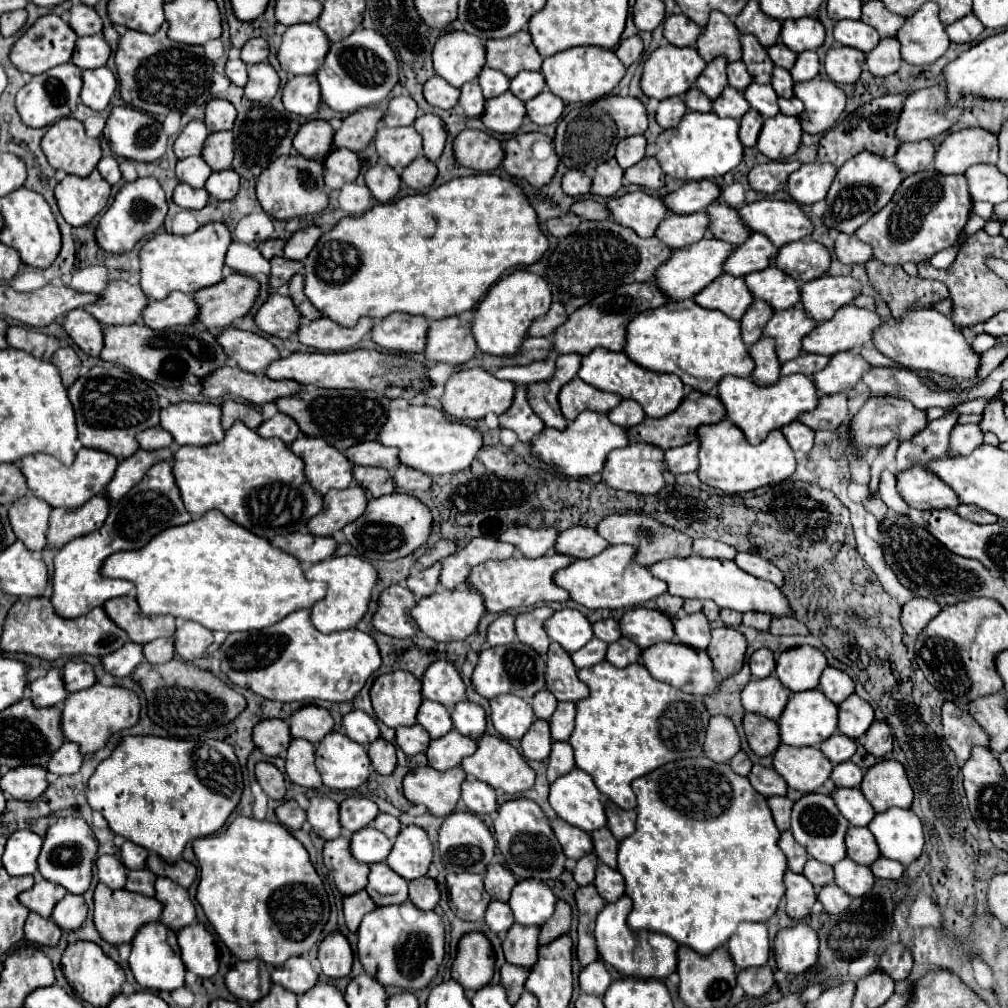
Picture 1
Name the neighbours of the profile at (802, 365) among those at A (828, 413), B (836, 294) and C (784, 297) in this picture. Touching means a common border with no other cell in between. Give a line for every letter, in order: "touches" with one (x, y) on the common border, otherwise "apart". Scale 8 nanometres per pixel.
A: apart
B: apart
C: apart

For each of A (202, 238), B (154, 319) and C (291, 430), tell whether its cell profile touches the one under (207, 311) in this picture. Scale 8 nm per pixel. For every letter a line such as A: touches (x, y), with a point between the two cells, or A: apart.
A: touches (208, 286)
B: touches (197, 308)
C: apart

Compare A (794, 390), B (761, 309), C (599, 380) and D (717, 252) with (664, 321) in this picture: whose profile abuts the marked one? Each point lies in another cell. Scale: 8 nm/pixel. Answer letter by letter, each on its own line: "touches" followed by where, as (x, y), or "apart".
A: touches (733, 376)
B: touches (741, 335)
C: touches (652, 370)
D: touches (681, 300)

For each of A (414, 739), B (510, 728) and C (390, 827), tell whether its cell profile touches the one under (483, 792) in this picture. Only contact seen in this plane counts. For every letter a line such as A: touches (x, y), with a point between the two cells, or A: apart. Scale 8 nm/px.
A: apart
B: apart
C: apart

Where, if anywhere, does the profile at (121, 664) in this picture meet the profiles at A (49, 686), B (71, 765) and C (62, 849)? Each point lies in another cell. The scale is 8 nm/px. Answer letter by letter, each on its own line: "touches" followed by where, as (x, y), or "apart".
A: apart
B: apart
C: apart

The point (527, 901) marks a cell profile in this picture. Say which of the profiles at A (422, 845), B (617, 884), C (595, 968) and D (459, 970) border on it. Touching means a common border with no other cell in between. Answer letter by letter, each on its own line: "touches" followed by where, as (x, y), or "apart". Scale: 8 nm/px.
A: apart
B: apart
C: apart
D: apart

